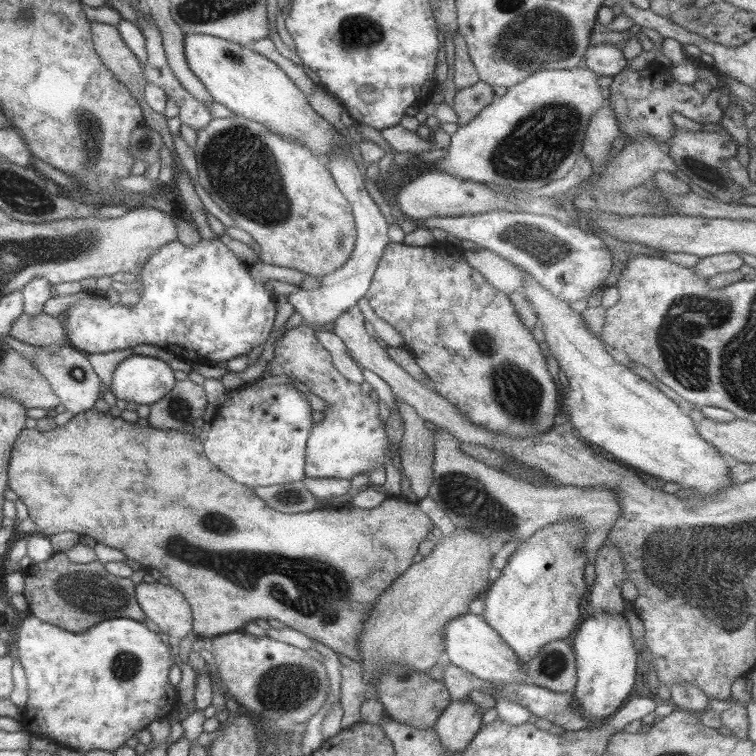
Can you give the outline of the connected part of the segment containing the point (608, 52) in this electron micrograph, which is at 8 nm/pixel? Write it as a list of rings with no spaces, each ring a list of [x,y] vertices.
[[[609,43],[590,45],[587,48],[583,66],[601,77],[617,76],[629,65],[620,46]]]

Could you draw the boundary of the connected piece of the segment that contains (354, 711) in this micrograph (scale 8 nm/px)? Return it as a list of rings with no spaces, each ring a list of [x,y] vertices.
[[[342,666],[342,683],[340,683],[339,702],[344,709],[341,725],[344,730],[352,728],[362,719],[360,717],[360,706],[365,700],[377,696],[375,686],[368,686],[359,667]]]

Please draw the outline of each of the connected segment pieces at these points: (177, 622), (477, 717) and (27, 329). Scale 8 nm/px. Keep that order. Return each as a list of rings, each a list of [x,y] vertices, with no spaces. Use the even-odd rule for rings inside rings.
[[[142,581],[136,586],[135,593],[145,615],[174,642],[194,633],[190,603],[177,588],[160,581]]]
[[[472,699],[454,701],[441,712],[434,727],[447,753],[463,751],[483,727],[484,710]]]
[[[22,313],[13,320],[9,335],[20,342],[40,347],[69,344],[60,320],[46,313],[32,316]]]

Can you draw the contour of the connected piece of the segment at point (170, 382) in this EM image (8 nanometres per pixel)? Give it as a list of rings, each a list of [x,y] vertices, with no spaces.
[[[132,353],[116,367],[110,390],[118,401],[152,405],[164,399],[176,381],[170,364]]]

